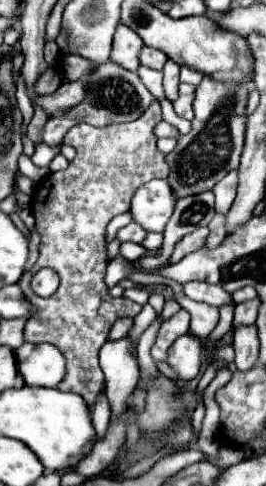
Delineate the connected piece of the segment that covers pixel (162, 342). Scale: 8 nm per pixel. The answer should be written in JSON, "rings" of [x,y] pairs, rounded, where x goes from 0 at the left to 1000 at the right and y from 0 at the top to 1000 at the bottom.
{"rings":[[[677,636],[647,656],[617,660],[594,681],[594,693],[571,710],[571,735],[594,743],[617,743],[639,710],[669,698],[669,689],[707,685],[707,669],[714,669],[714,644],[692,636]]]}

